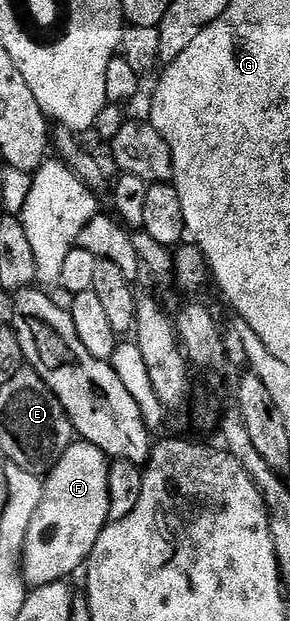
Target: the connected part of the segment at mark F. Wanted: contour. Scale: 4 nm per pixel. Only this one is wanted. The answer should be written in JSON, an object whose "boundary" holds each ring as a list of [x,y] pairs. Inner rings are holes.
{"boundary":[[[75,442],[60,458],[58,465],[45,477],[42,489],[42,501],[36,510],[36,518],[30,527],[26,539],[26,554],[22,558],[22,571],[27,585],[39,588],[45,584],[65,581],[74,571],[81,569],[89,561],[94,547],[110,518],[110,466],[106,453],[100,451],[96,444]]]}

